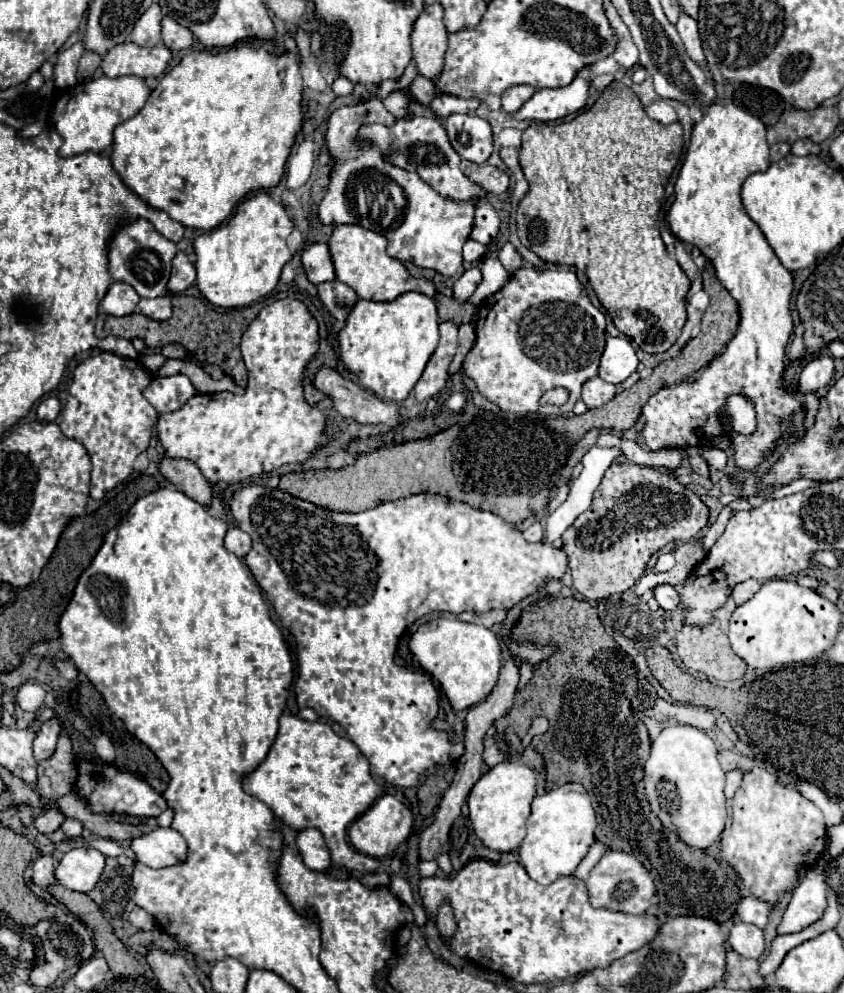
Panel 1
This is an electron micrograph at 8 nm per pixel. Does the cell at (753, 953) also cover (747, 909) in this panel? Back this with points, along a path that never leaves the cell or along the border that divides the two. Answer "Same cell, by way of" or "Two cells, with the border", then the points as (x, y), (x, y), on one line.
Two cells, with the border (736, 919), (739, 919), (744, 923), (752, 924), (753, 926), (759, 927), (763, 930)

